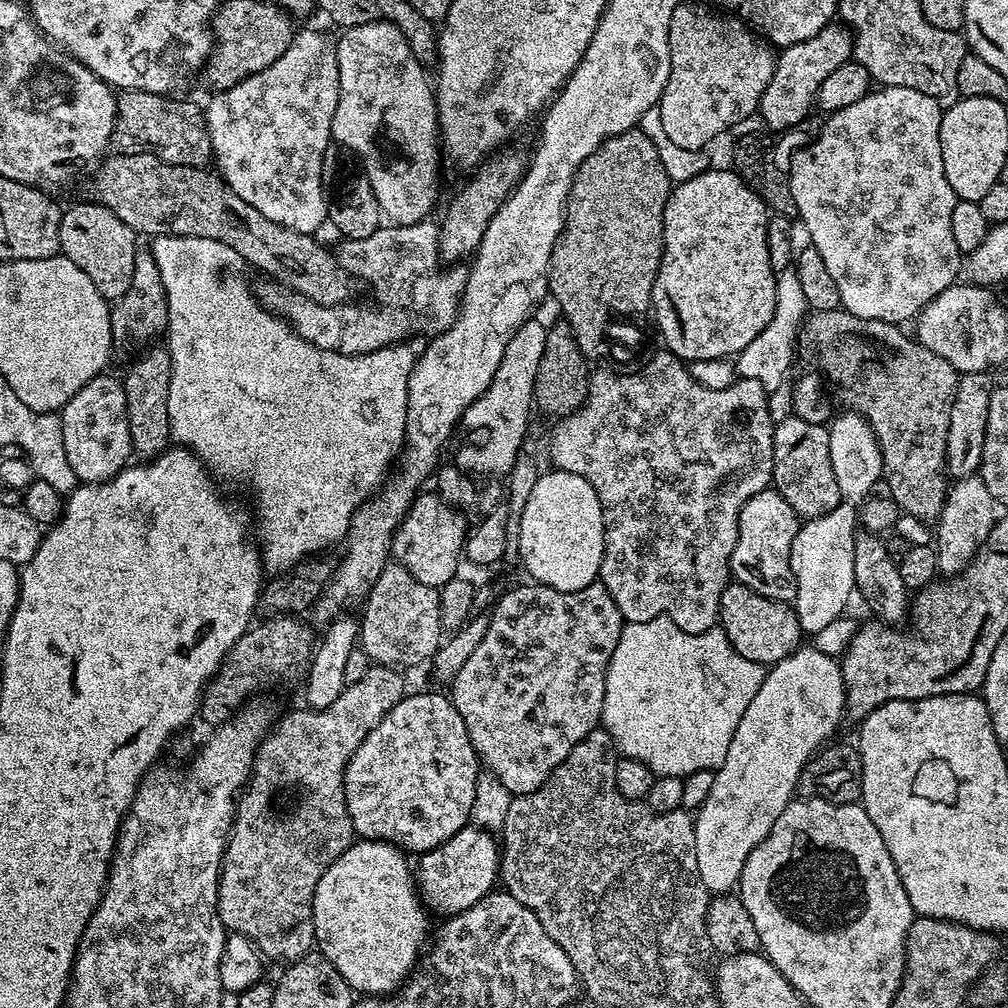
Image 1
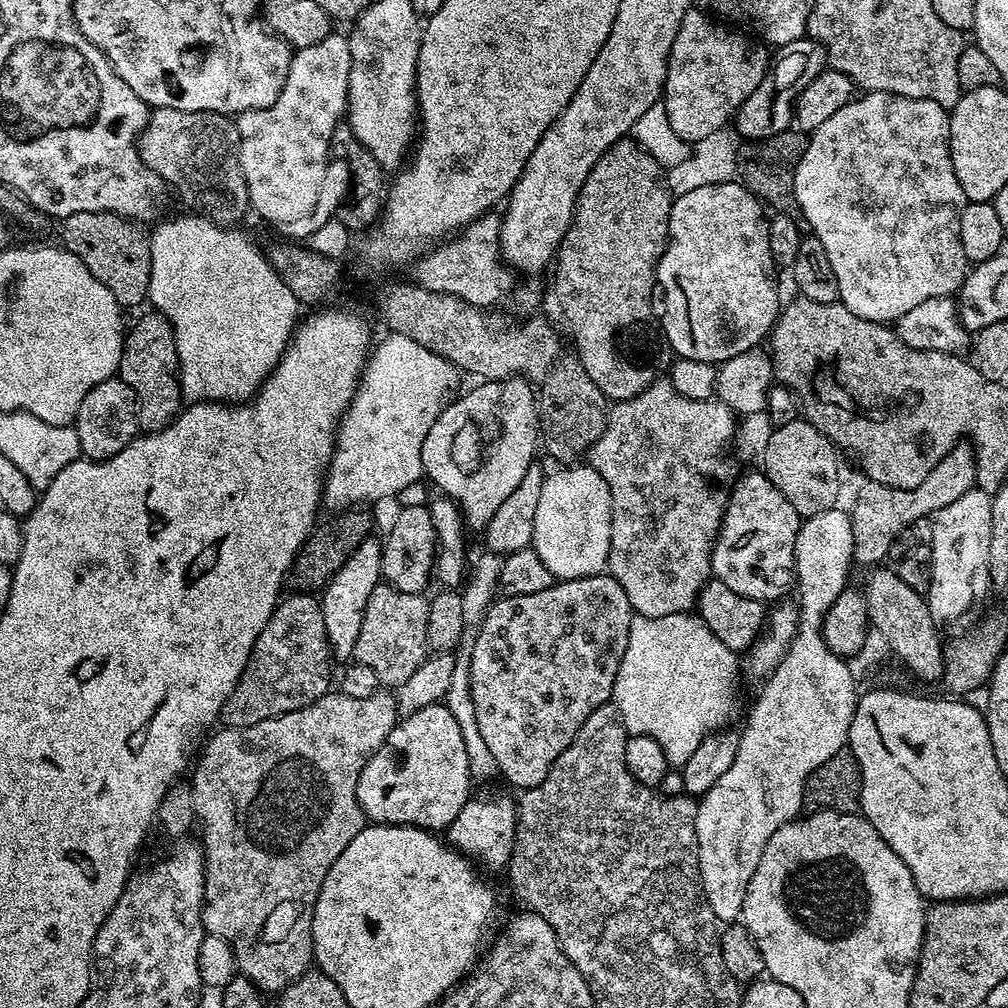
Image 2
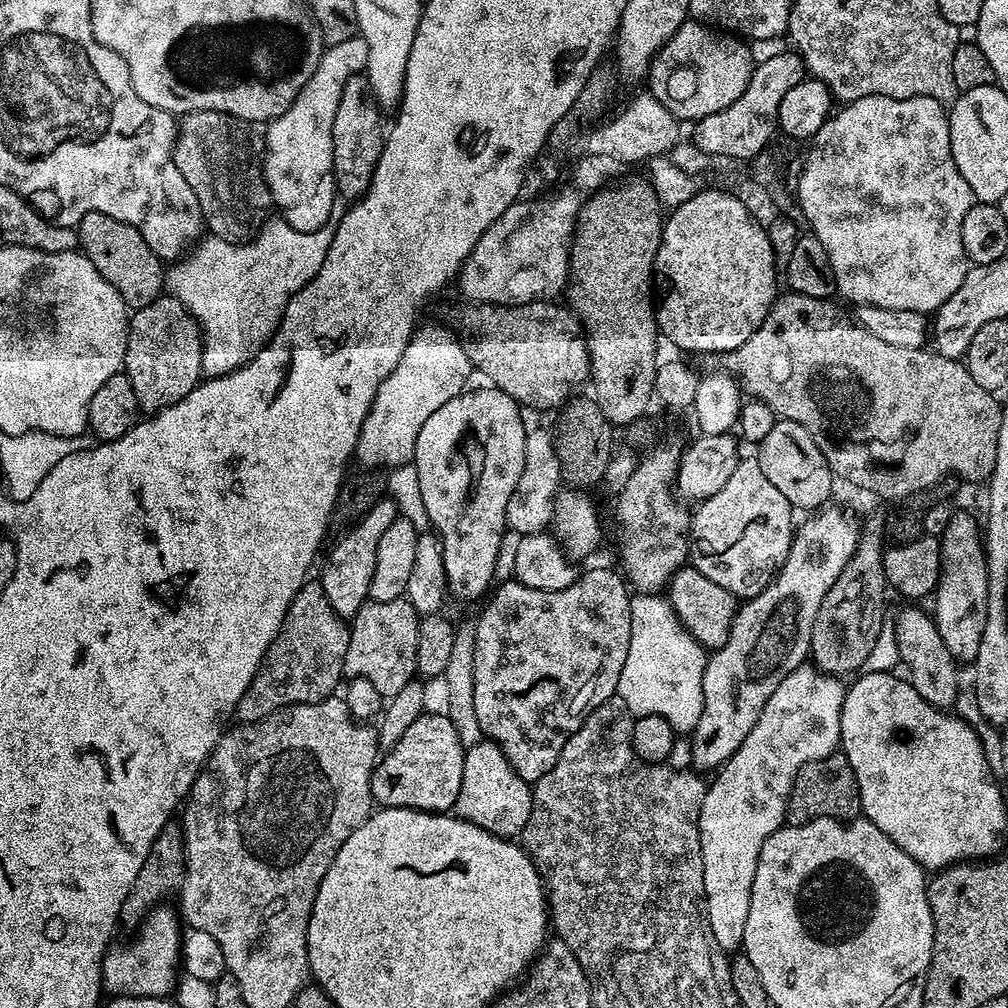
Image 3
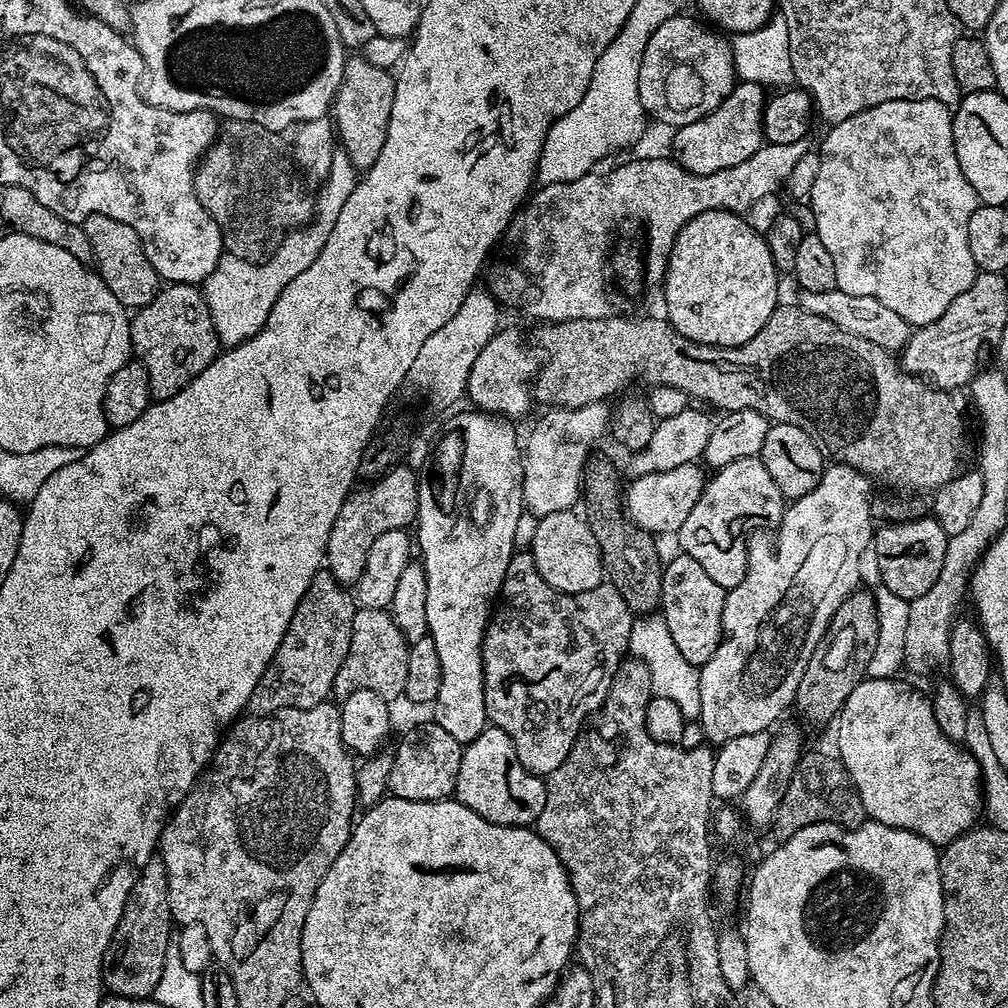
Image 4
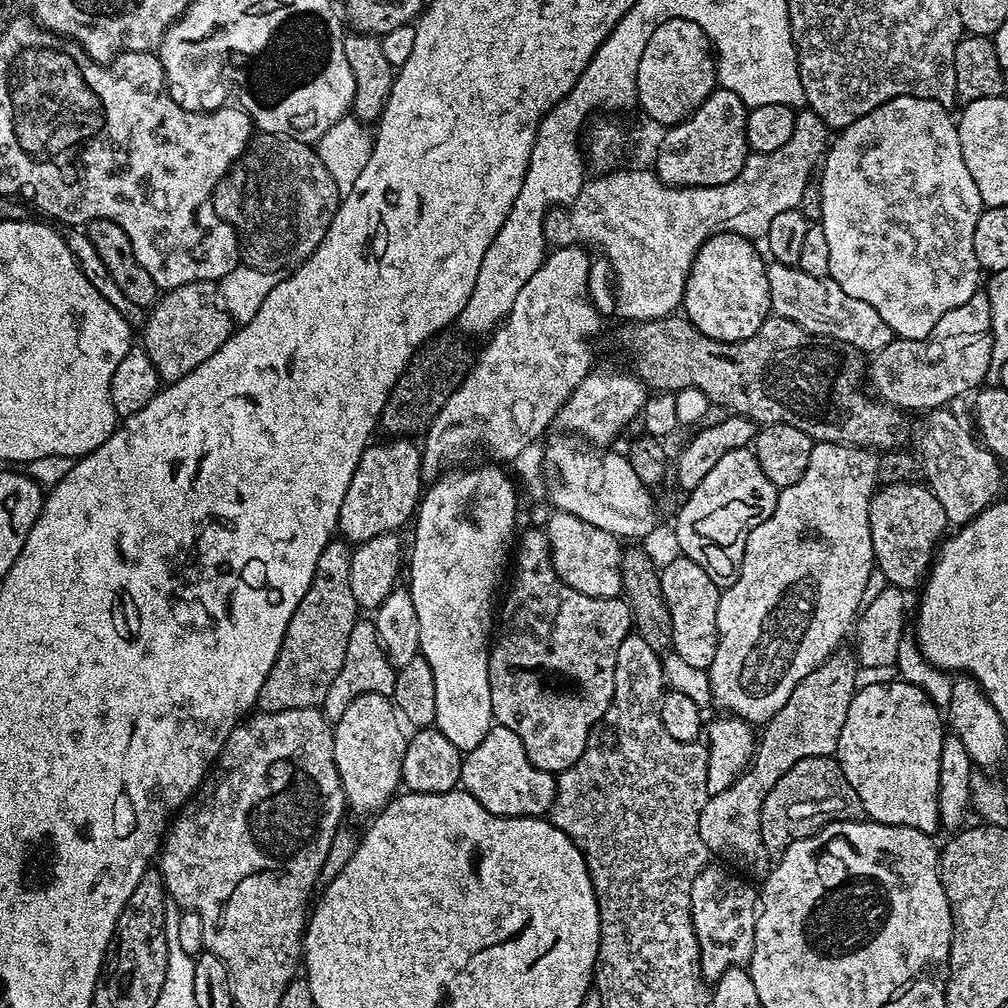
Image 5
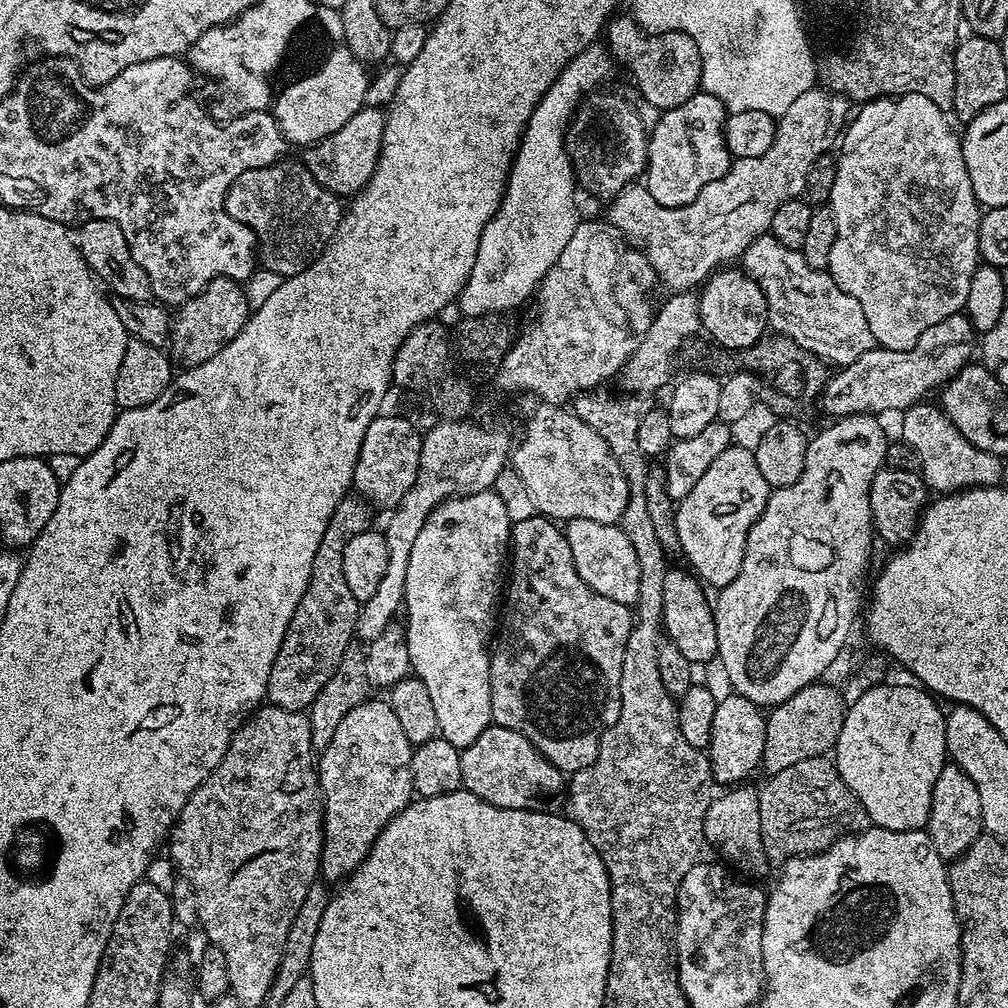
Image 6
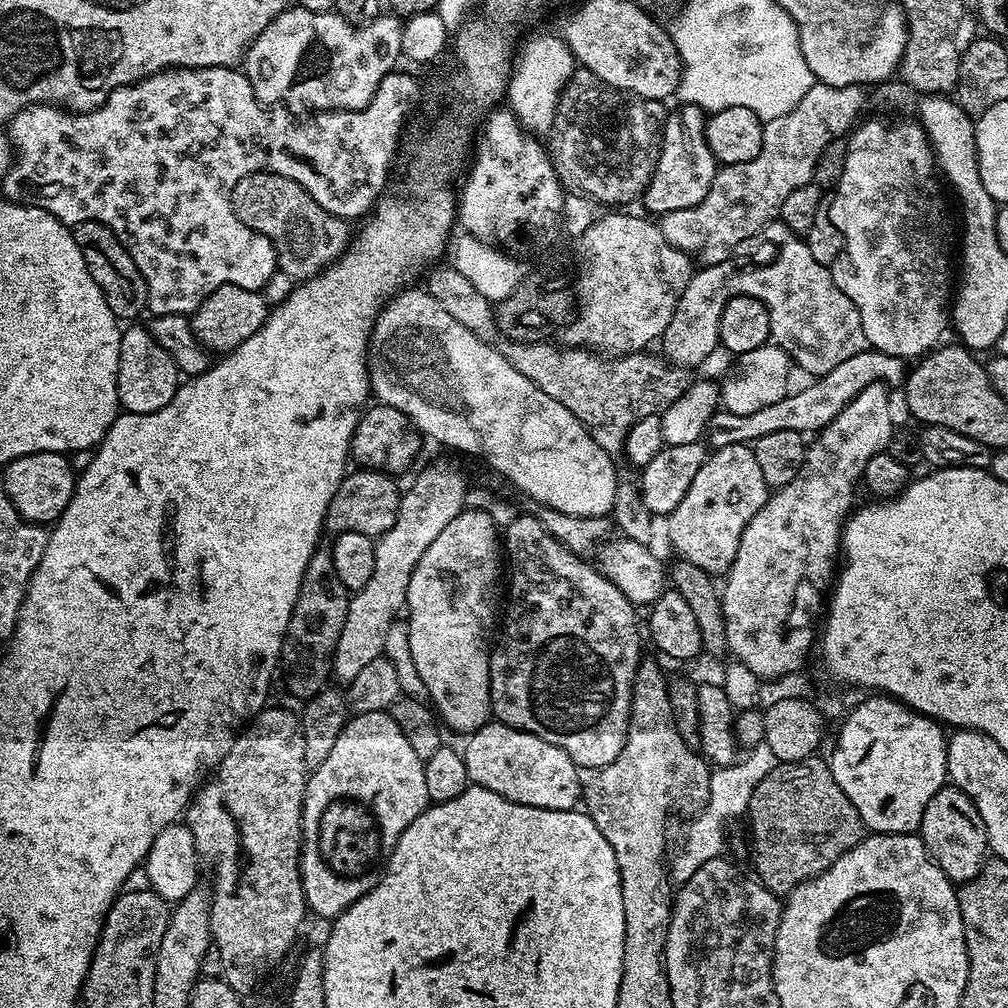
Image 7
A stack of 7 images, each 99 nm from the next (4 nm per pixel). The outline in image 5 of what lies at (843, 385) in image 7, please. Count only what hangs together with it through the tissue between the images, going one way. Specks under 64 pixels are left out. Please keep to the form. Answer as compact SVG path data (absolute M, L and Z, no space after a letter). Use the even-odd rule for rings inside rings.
M977 290L970 302L946 310L938 326L930 330L925 340L894 338L883 350L875 353L870 360L871 391L885 404L909 413L920 414L951 405L951 400L966 395L968 391L971 393L985 383L984 375L992 364L992 346L985 340L991 330L992 307L987 295Z

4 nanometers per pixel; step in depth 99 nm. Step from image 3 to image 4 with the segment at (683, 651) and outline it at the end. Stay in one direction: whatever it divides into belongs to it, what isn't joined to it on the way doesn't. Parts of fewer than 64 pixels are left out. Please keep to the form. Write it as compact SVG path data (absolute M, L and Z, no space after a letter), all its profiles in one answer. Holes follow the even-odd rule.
M640 614L632 621L628 652L637 660L641 660L650 670L652 691L662 698L670 698L682 710L685 721L692 722L700 715L700 674L697 665L686 662L678 651L674 638L670 638L670 630L666 630L664 617L659 614Z

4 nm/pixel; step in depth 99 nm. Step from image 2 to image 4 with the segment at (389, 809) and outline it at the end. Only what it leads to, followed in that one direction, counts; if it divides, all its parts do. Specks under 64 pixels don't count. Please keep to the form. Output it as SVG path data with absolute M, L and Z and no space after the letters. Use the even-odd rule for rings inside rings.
M428 722L420 728L417 736L408 736L394 748L393 769L390 770L388 789L391 795L407 800L426 802L446 800L455 793L458 766L464 753L458 738L446 734L442 726Z

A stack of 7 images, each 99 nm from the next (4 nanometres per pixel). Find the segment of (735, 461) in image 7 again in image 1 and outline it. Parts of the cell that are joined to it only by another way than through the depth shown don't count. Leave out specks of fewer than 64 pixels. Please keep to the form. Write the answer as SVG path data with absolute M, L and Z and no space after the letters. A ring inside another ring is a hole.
M769 486L754 494L754 498L750 498L750 502L746 502L740 511L738 542L734 546L730 569L735 583L750 586L750 590L766 598L795 601L796 579L790 566L790 550L800 526L801 521L790 502L786 502L775 487Z

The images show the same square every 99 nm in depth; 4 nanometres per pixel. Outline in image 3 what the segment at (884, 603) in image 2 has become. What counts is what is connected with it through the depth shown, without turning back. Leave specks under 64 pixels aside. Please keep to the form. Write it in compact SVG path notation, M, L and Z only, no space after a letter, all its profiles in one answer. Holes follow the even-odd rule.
M904 606L900 617L894 622L897 638L899 663L908 667L907 679L930 702L930 706L941 710L952 710L956 699L960 696L960 676L956 673L958 661L950 650L946 650L946 642L942 642L942 634L938 634L938 626L931 615L928 616L920 606Z

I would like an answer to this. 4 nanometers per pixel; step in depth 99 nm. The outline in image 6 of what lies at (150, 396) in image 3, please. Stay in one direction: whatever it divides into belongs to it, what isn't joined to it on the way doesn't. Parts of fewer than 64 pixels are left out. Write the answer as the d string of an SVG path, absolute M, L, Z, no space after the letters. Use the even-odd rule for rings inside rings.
M225 276L214 278L194 298L179 305L172 322L170 356L181 369L210 362L222 346L226 346L242 330L250 315L248 299L243 287Z

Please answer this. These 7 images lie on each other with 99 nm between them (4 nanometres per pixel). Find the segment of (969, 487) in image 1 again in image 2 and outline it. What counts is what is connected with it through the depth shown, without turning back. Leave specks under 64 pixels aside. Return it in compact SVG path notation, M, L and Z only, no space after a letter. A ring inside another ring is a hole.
M974 487L962 498L942 506L932 522L932 561L930 590L926 593L930 614L938 622L960 620L975 604L984 600L990 589L990 534L992 533L992 496Z

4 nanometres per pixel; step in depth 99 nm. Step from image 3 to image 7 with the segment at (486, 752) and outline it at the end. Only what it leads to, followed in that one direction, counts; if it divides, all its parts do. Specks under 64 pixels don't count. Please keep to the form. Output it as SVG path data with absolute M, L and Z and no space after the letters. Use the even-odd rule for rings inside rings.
M489 722L483 724L477 732L467 737L468 745L462 748L462 755L466 762L468 779L475 787L494 790L494 794L502 794L510 802L518 802L522 806L534 806L542 810L573 811L582 800L581 769L558 746L546 742L546 738L538 738L529 732L511 728L508 724Z

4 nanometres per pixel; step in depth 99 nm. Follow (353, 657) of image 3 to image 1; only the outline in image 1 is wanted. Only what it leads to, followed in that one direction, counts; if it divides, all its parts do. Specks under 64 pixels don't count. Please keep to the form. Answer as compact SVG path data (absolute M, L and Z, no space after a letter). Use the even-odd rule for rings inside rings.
M390 562L384 567L382 574L378 574L378 578L363 597L362 603L364 603L364 616L359 617L358 644L361 649L364 647L363 655L369 661L395 669L399 669L400 664L420 664L423 660L424 663L431 661L436 649L442 643L440 589L426 586L426 582L418 582L418 578L410 574L410 570L406 570L401 564Z

